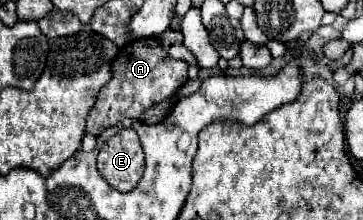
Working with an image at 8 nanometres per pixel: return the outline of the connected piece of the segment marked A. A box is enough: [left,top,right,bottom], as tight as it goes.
[86,37,188,137]

